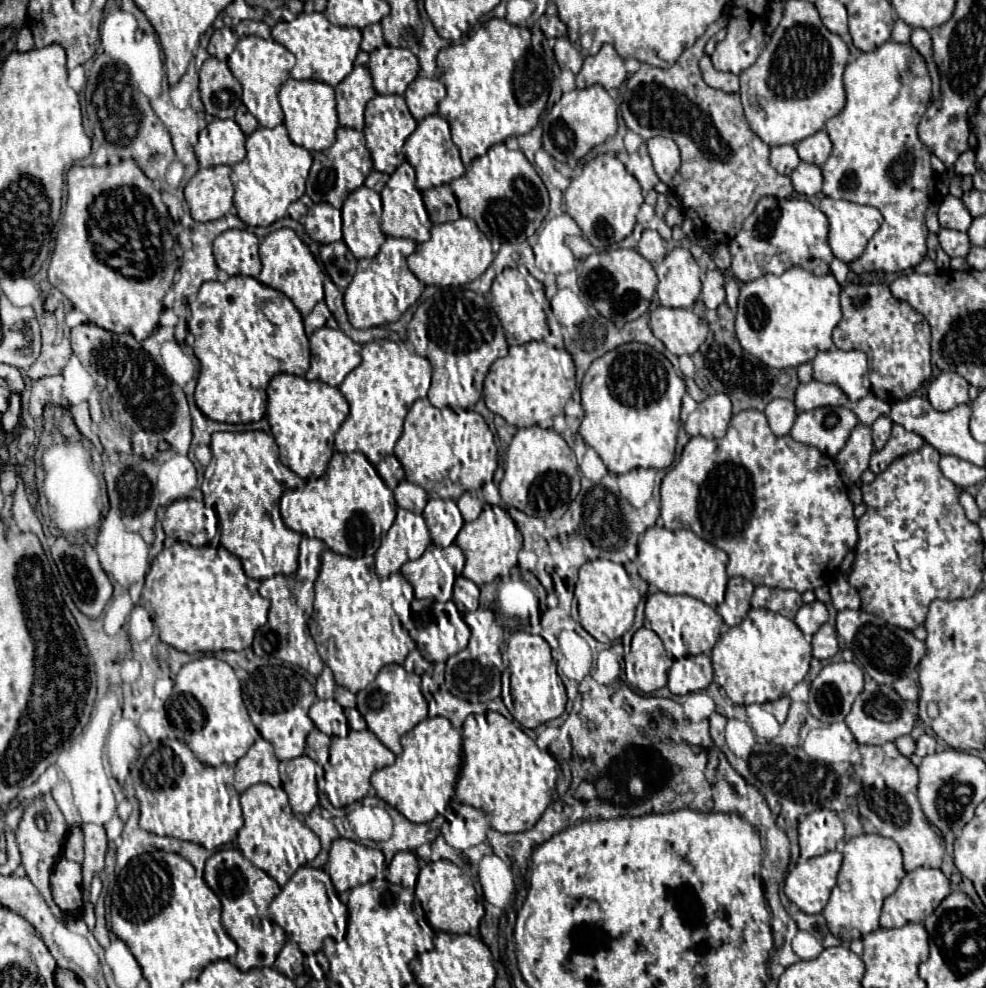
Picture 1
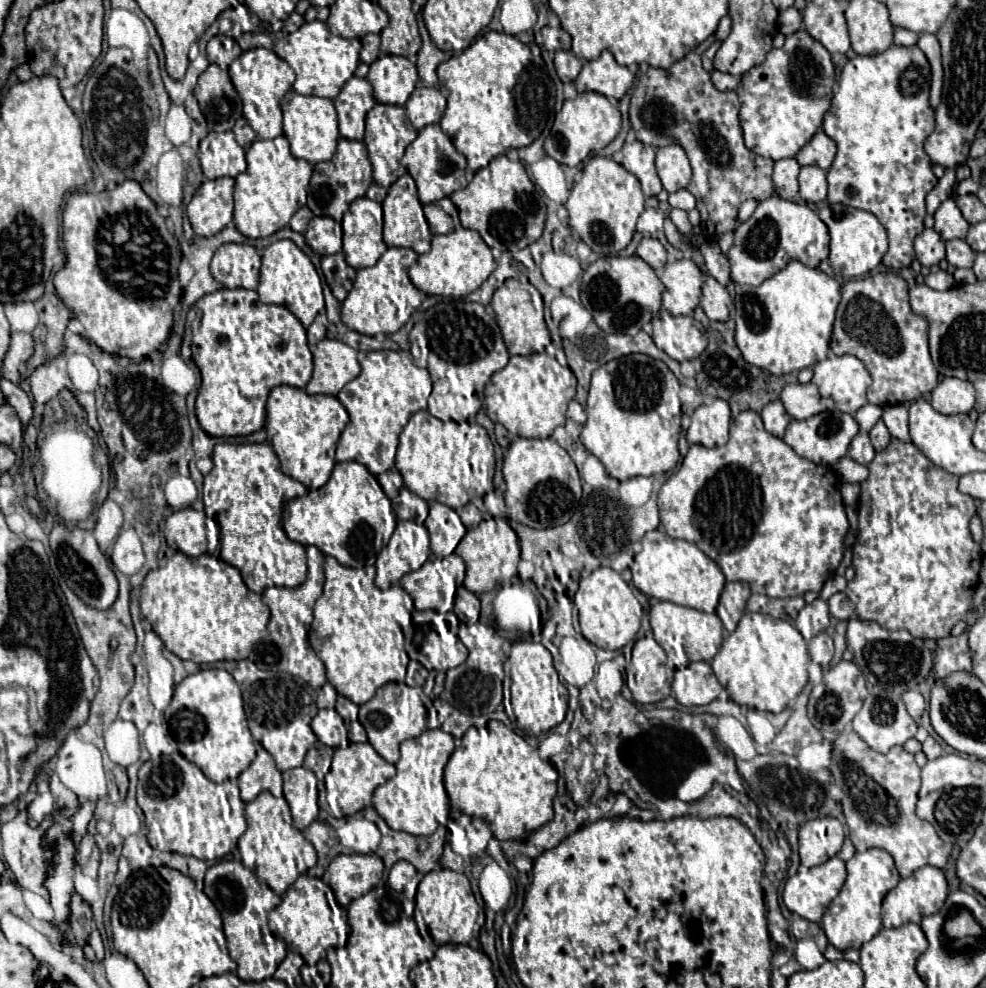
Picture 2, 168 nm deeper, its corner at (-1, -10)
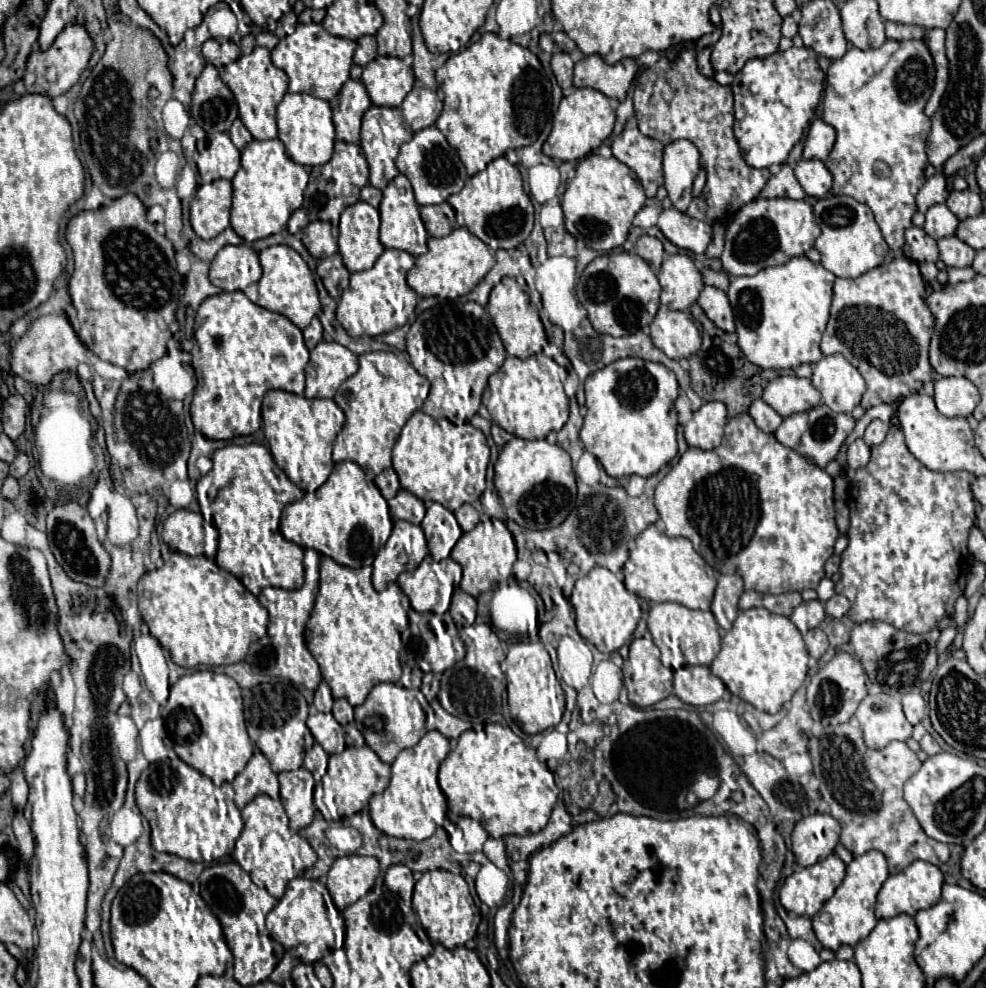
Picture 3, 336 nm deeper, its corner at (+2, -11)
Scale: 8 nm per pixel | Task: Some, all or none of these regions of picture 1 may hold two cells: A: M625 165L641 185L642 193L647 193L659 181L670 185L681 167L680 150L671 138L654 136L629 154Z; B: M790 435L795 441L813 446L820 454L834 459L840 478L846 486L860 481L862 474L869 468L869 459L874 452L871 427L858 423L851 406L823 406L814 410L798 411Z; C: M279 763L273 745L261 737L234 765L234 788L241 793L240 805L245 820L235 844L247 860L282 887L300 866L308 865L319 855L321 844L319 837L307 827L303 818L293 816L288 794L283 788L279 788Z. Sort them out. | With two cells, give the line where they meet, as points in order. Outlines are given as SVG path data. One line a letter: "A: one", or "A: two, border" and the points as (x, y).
A: two, border (646, 141), (645, 144), (652, 168), (660, 180)
B: two, border (857, 422), (846, 441), (834, 459)
C: two, border (278, 788), (269, 783), (260, 782), (251, 785), (241, 793)

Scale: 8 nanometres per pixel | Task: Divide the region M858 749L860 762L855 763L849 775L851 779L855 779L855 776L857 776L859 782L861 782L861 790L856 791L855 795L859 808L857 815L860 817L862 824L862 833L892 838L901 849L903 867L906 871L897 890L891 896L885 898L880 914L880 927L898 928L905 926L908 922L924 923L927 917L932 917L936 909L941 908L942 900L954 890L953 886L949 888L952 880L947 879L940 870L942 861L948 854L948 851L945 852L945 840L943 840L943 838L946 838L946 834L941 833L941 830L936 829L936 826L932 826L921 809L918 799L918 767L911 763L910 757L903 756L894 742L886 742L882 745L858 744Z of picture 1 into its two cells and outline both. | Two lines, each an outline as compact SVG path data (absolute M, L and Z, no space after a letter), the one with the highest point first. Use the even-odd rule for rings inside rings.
M894 742L882 745L858 744L860 762L850 770L851 779L855 776L861 782L861 790L856 791L858 817L862 833L877 834L892 838L901 849L903 867L912 872L920 866L940 869L945 852L946 834L932 826L927 820L918 799L918 767L911 763L910 757L903 756Z
M920 866L912 872L906 872L897 890L885 898L880 914L880 927L898 928L905 926L908 922L924 923L927 917L932 917L936 909L941 908L941 902L954 890L951 879L947 879L945 874L937 868L927 868Z

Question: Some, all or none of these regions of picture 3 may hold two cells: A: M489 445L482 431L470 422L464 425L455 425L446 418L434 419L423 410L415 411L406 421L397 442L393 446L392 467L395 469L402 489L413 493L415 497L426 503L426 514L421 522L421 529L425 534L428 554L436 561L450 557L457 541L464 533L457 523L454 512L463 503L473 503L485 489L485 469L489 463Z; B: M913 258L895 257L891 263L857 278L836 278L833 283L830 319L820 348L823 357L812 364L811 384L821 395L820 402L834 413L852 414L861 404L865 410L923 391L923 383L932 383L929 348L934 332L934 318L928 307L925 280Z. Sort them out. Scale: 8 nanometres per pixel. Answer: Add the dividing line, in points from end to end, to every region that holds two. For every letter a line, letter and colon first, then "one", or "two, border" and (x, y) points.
A: two, border (426, 503), (428, 501), (436, 501), (453, 512)
B: two, border (823, 356), (840, 353), (858, 371), (865, 384), (861, 403)

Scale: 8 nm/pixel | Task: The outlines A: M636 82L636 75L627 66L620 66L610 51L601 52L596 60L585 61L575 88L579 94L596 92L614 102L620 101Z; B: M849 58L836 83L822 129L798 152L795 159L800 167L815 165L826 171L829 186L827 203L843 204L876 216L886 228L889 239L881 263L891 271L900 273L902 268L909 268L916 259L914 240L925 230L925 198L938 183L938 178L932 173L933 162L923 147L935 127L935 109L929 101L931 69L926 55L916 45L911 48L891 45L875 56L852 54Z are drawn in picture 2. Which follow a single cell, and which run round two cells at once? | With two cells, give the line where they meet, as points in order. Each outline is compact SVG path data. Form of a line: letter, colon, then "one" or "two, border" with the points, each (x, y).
A: one
B: two, border (822, 128), (836, 146), (835, 155), (826, 171)

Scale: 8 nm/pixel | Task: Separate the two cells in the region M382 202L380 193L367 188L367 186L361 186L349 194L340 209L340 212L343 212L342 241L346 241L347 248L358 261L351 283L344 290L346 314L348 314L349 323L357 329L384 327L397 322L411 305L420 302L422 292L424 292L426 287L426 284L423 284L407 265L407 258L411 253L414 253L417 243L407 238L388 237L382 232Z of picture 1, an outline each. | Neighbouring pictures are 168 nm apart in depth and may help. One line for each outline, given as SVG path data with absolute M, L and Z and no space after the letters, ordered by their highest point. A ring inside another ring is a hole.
M361 186L341 206L342 241L346 241L357 261L375 257L388 238L381 230L382 202L380 193Z
M388 237L375 257L358 260L351 283L344 290L344 307L353 327L366 329L387 326L401 319L411 305L420 302L426 284L407 265L407 258L416 247L417 243L413 240Z

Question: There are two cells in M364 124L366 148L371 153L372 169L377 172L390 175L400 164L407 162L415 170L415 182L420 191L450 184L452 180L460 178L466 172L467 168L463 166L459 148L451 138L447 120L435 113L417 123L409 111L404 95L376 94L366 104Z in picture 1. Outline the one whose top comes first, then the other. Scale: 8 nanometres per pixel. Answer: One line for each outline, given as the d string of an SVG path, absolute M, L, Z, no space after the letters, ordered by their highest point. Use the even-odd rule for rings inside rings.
M376 94L366 104L364 124L363 132L366 148L371 153L372 169L387 175L393 174L400 164L406 162L405 155L403 154L403 145L406 142L406 138L417 128L417 122L413 118L411 111L409 111L404 95Z
M438 113L430 114L417 123L415 131L406 138L403 154L406 162L411 164L415 170L415 182L420 191L435 188L442 184L450 184L455 178L463 176L467 169L463 166L459 148L455 146L451 138L449 123L441 118Z

